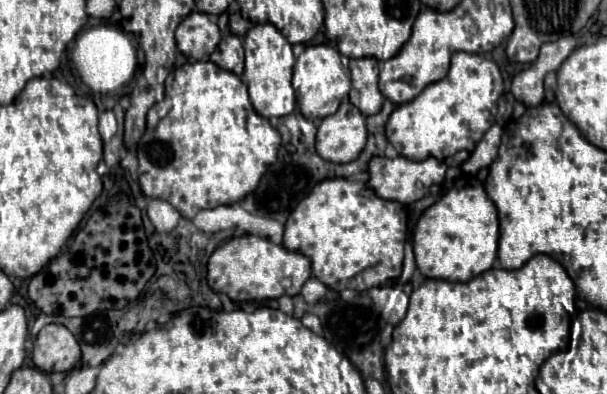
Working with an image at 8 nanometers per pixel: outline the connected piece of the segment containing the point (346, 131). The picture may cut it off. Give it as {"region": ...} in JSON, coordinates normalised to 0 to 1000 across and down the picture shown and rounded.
{"region":[[[567,249],[560,279],[534,299],[524,320],[521,381],[534,406],[570,416],[593,396],[603,355],[606,330],[600,294]]]}

